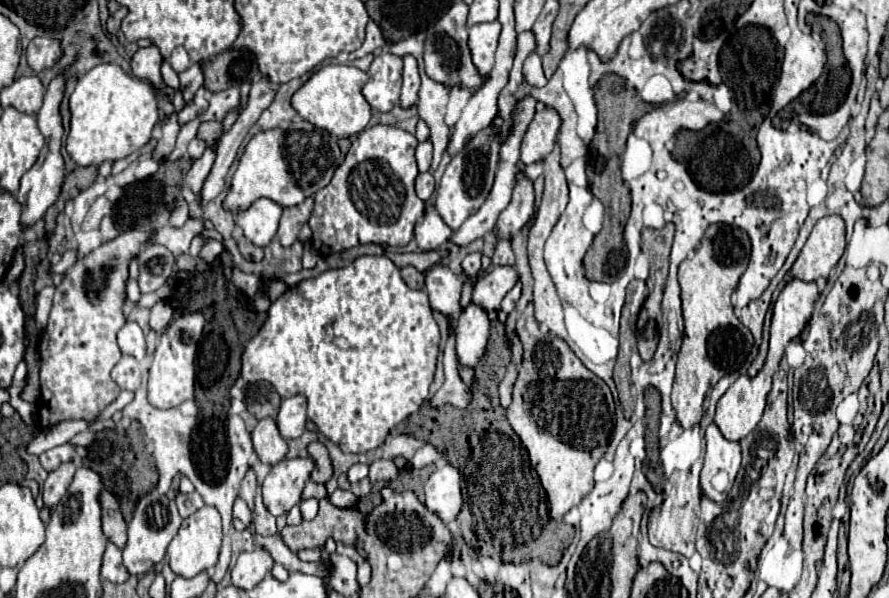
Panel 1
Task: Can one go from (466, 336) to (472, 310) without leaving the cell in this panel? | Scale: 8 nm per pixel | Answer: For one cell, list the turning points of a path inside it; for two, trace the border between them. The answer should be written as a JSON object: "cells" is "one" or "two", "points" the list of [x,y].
{"cells":"one","points":[[471,329]]}

